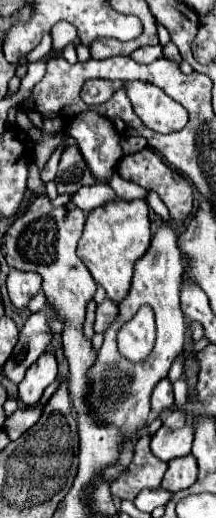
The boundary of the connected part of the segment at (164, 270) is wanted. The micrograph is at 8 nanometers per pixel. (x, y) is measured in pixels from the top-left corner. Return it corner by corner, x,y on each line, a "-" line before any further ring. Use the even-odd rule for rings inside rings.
162,222
162,226
156,230
152,236
150,248
146,254
136,262
134,266
134,278
128,296
118,304
118,318
108,326
104,332
104,344
98,350
98,362
90,370
92,378
92,392
90,392
90,404
100,420
114,422
118,428
128,430
132,438
124,444
120,462
106,470
106,478
114,480
116,472
120,472
130,460
132,460
132,446
138,438
136,432
140,432
146,426
146,420
150,416
150,392
154,384
162,378
166,378
168,368
172,360
182,352
184,348
184,338
186,338
186,318
180,310
180,296
178,296
178,276
182,276
182,252
178,248
178,236
176,230
172,228
170,222
-
140,306
152,306
154,316
156,316
156,344
152,354
142,362
142,364
130,364
118,356
116,348
116,332
122,324
132,318

